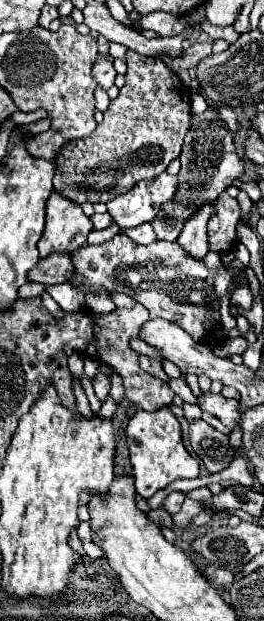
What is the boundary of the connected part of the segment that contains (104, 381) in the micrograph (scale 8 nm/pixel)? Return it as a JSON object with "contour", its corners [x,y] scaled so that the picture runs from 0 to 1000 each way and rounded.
{"contour":[[[364,602],[364,609],[348,612],[348,618],[356,618],[364,638],[379,641],[379,647],[394,647],[409,641],[409,631],[417,631],[417,612],[394,602]]]}

